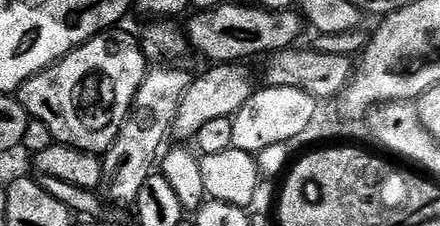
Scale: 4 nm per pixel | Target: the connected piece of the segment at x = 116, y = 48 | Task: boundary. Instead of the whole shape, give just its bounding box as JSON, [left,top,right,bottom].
[18,31,150,155]

